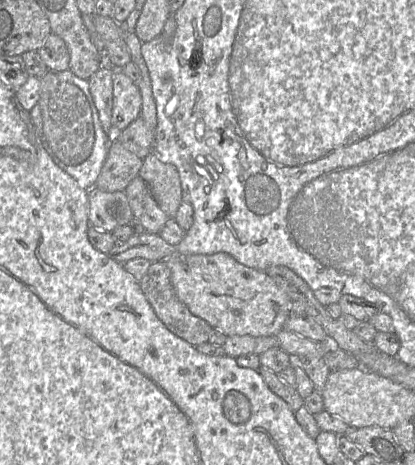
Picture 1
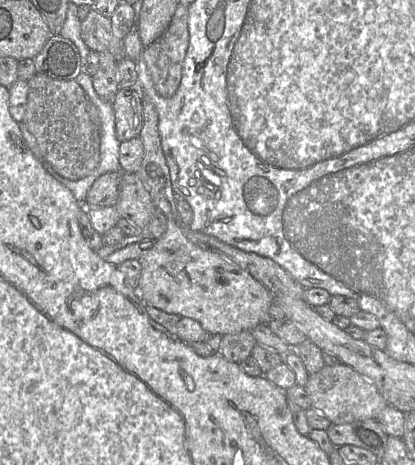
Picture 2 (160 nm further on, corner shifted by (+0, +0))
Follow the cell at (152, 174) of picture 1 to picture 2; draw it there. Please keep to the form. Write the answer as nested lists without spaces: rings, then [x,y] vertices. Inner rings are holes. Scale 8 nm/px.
[[[167,219],[165,233],[156,239],[154,245],[139,258],[141,277],[138,293],[147,306],[153,306],[169,314],[194,319],[209,334],[227,335],[251,331],[259,324],[268,322],[268,310],[274,295],[246,270],[228,261],[216,252],[191,242],[178,220]]]

